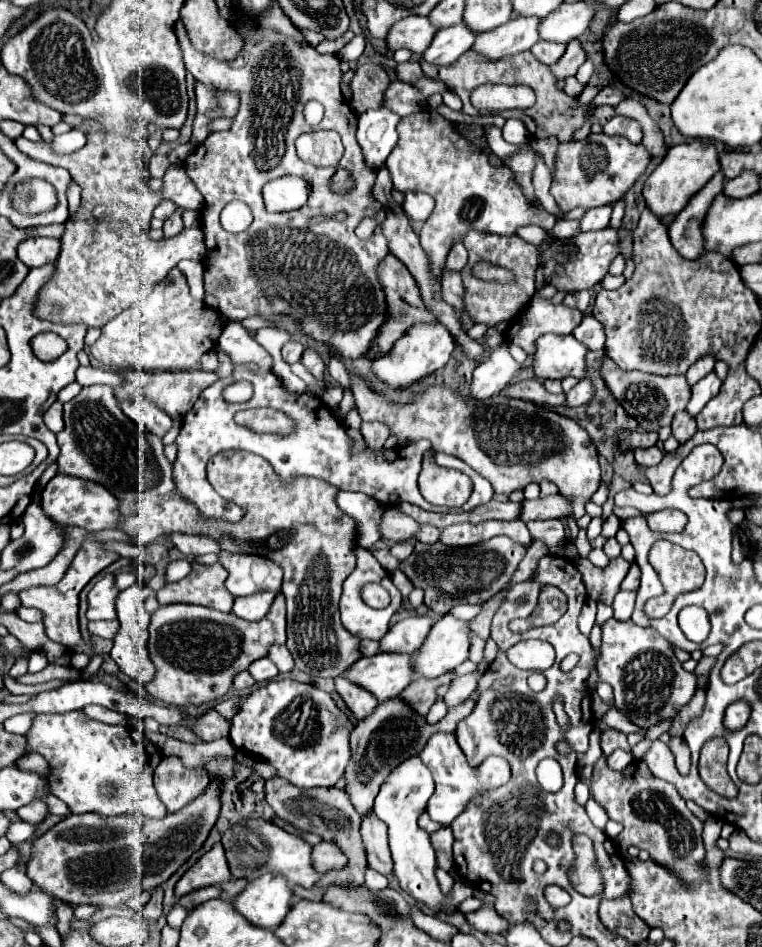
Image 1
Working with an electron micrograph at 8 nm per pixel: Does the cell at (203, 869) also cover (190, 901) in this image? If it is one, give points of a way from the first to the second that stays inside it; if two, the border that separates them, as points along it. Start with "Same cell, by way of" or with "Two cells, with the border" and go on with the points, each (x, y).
Two cells, with the border (177, 899), (180, 899), (182, 896), (186, 896), (186, 894), (189, 894), (194, 890), (199, 890), (200, 888), (206, 886), (220, 886)

